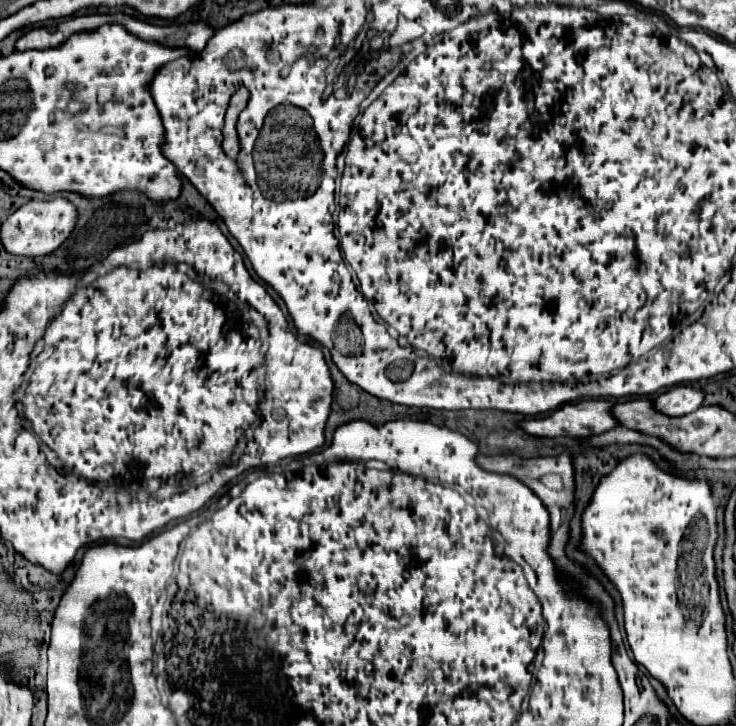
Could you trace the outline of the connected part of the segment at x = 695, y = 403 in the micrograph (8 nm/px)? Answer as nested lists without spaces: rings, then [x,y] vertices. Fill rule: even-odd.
[[[674,386],[656,398],[656,408],[668,416],[684,416],[704,402],[704,392],[692,386]]]

